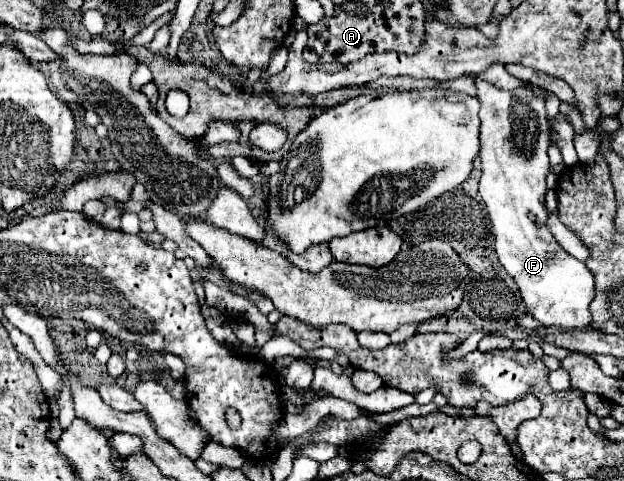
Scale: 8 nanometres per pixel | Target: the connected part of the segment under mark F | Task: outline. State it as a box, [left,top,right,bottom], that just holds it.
[472,76,594,330]

